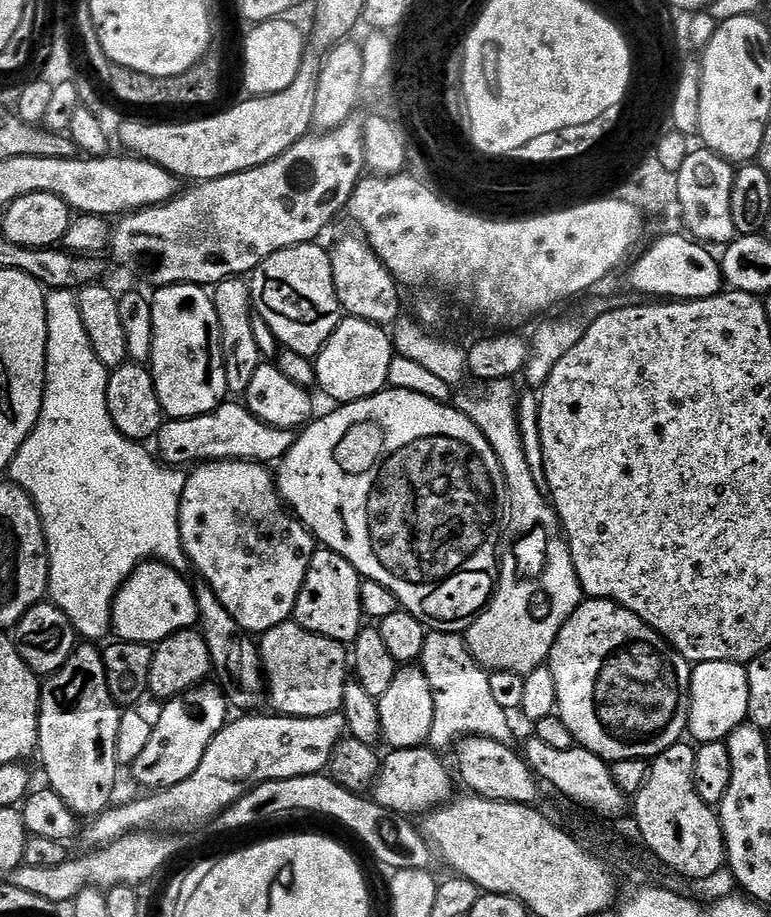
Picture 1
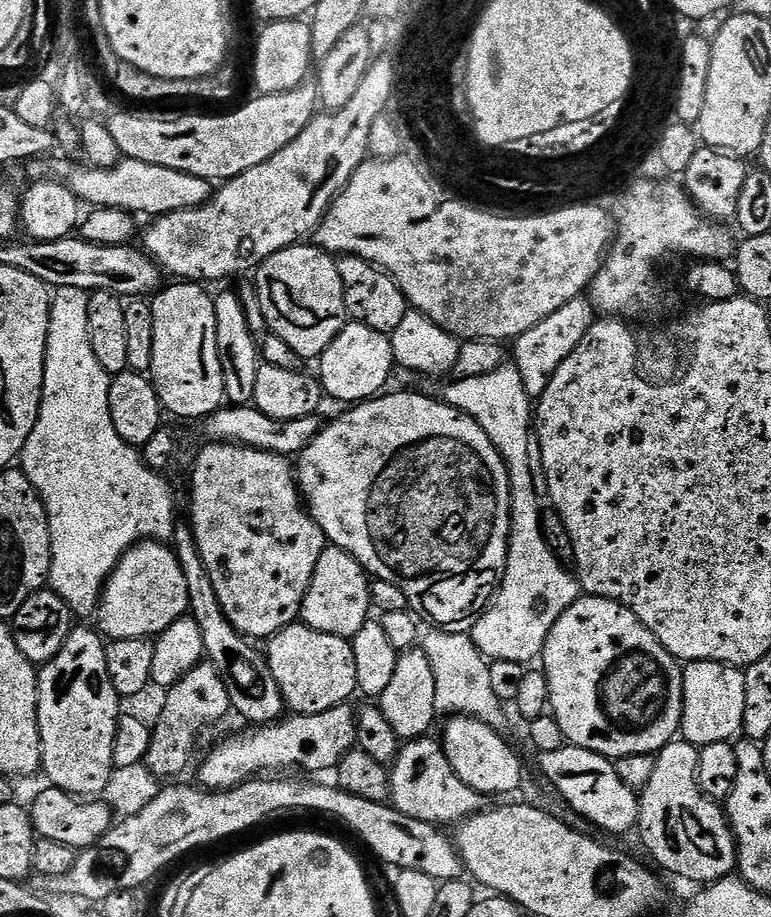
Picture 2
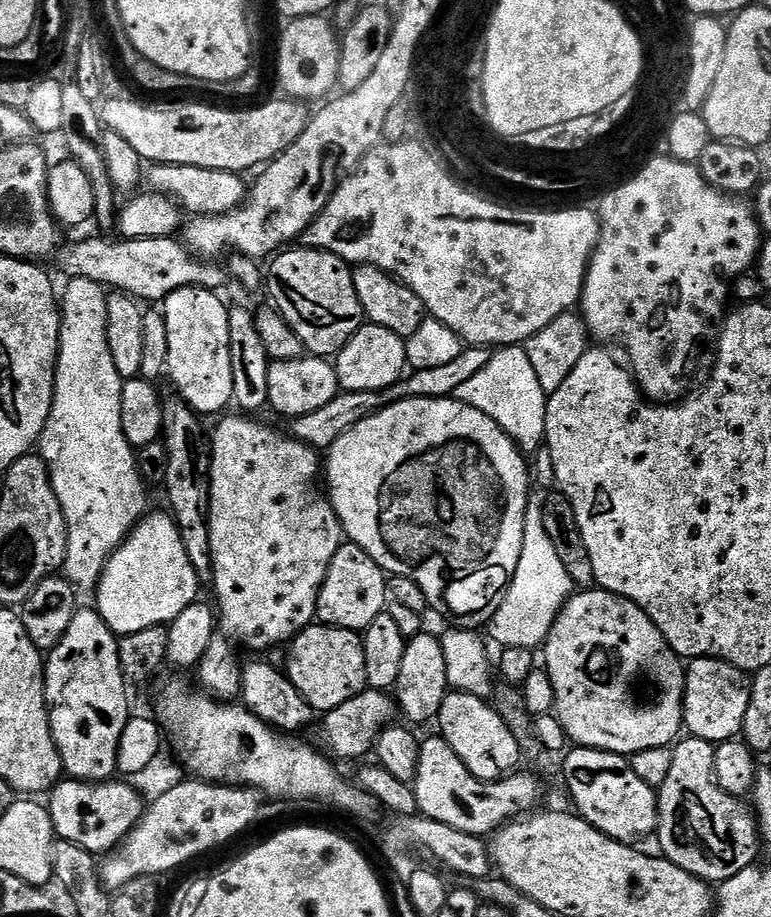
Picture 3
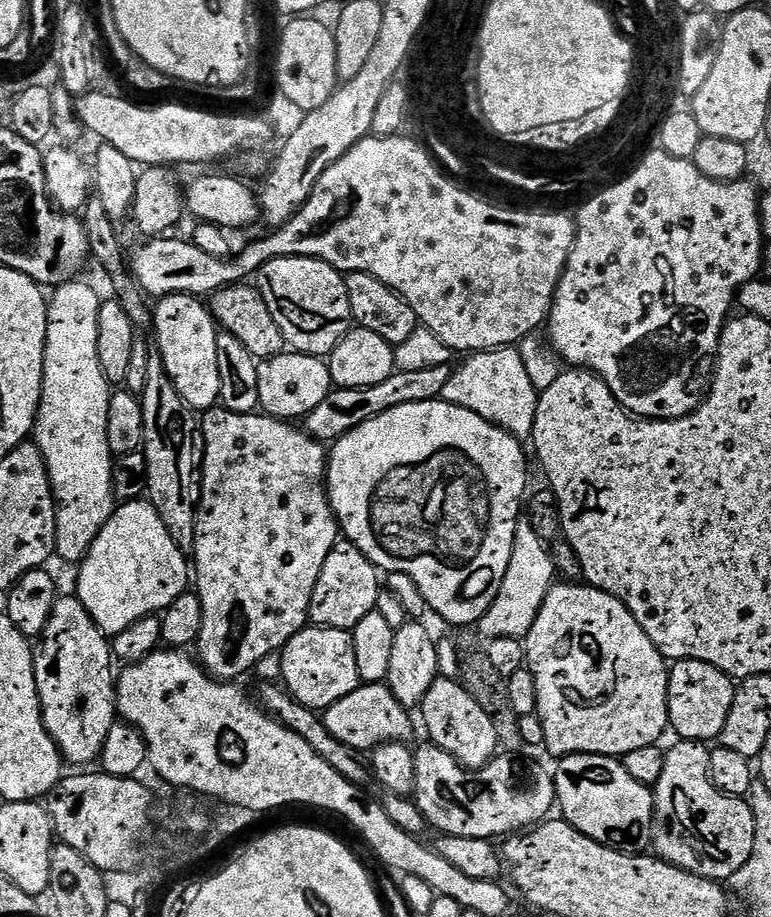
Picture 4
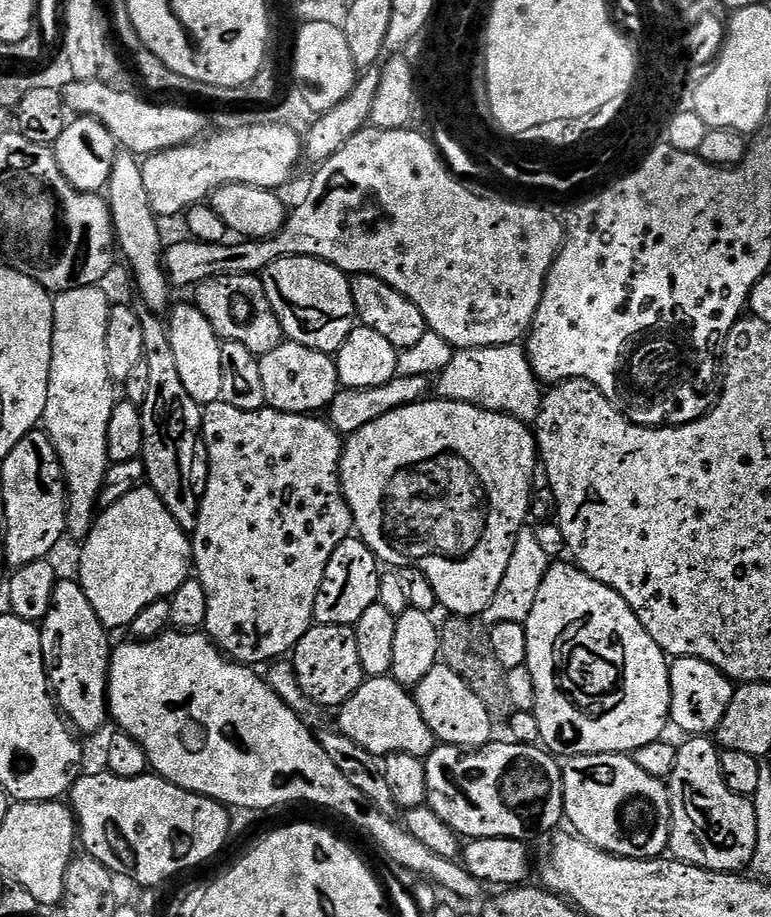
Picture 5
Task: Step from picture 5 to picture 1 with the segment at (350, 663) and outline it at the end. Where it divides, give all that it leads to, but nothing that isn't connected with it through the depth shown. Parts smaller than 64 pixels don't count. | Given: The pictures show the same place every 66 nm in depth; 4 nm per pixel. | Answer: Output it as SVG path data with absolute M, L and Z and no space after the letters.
M289 622L263 633L258 647L264 663L266 696L279 715L325 716L341 711L344 691L350 683L350 652L345 645Z

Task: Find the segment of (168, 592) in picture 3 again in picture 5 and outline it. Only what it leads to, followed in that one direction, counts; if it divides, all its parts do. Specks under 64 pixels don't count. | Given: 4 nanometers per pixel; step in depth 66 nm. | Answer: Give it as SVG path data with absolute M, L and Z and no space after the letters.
M147 486L103 509L95 517L82 547L78 583L94 614L98 614L108 630L127 629L150 602L171 598L178 586L190 578L189 533L174 522L156 491Z

